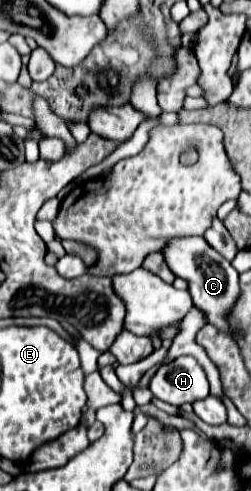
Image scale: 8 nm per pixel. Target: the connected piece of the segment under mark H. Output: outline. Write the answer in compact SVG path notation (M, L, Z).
M179 356L161 366L149 384L155 398L181 406L209 396L209 382L205 370L193 356Z

